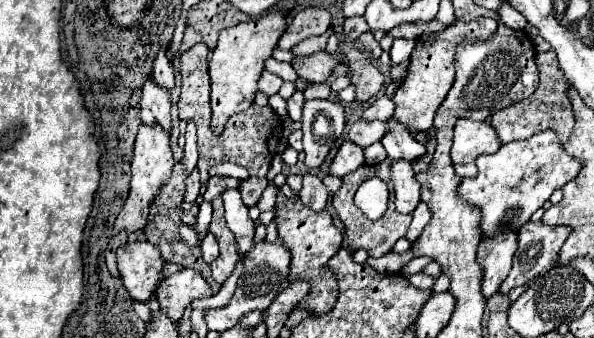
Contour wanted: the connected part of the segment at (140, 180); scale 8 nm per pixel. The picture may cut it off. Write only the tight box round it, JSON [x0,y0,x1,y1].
[114,124,174,234]

